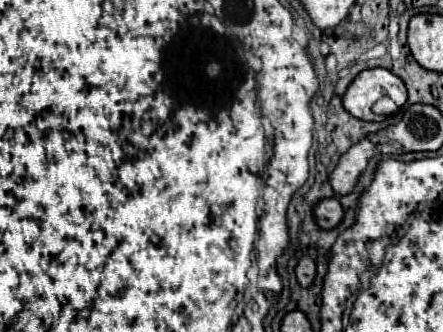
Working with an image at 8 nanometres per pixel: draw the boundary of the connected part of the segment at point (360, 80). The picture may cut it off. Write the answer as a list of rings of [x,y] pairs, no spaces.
[[[385,68],[363,70],[349,84],[343,96],[343,106],[351,116],[359,120],[375,122],[379,118],[371,112],[371,108],[381,96],[389,96],[399,108],[407,104],[407,88],[403,86],[403,80],[399,76],[391,74]]]

